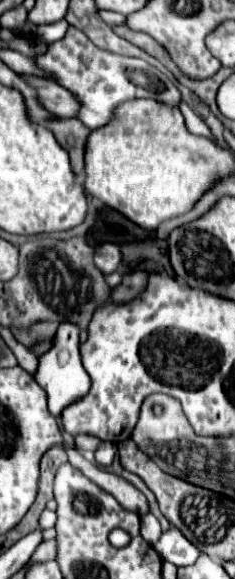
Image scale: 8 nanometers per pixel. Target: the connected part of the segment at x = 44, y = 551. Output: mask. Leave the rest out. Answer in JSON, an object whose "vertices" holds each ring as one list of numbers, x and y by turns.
{"vertices":[[51,539,51,541,43,541,43,543,37,547,37,551,33,553,33,557,31,557,29,563,33,563,33,561,37,561,37,563,51,561,51,559,55,559,55,553,57,553,55,539]]}

